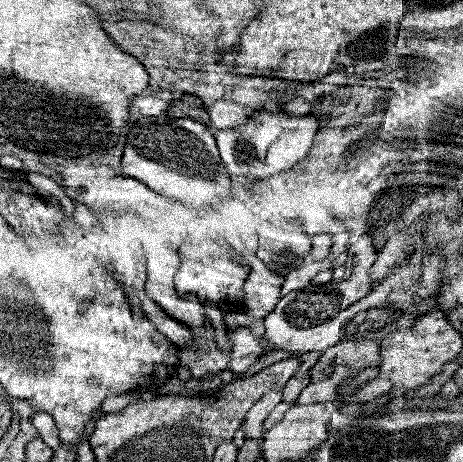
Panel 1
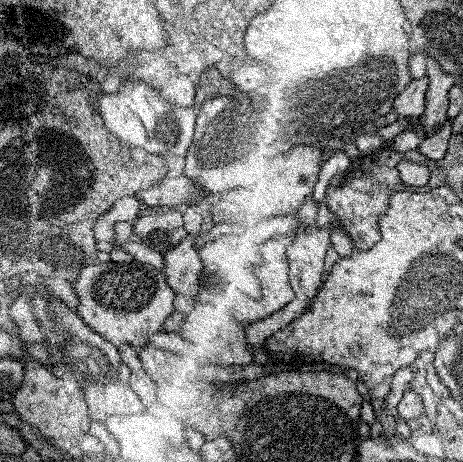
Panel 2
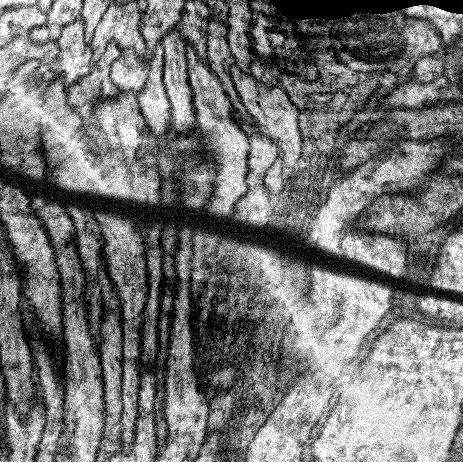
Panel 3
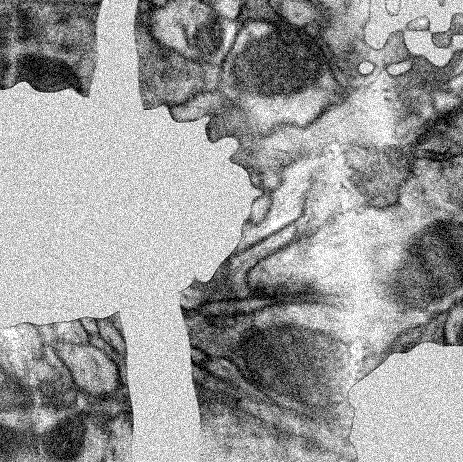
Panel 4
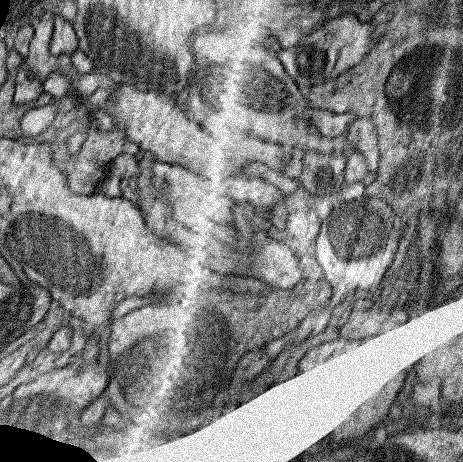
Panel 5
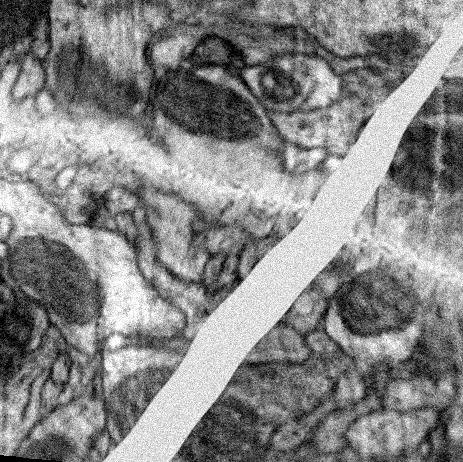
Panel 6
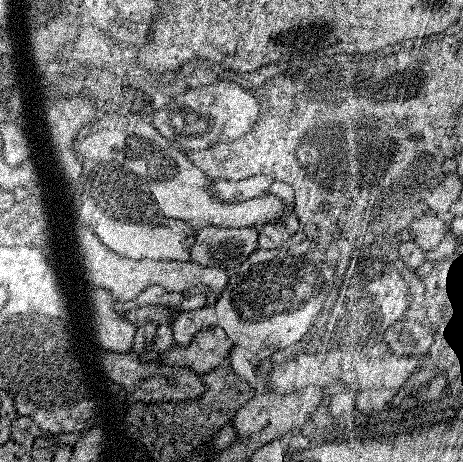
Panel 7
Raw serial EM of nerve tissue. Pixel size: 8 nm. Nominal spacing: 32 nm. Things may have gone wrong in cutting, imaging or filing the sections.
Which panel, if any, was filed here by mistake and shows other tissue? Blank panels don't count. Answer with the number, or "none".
3

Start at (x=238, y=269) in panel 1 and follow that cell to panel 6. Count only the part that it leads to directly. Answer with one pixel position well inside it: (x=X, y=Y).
(x=232, y=241)

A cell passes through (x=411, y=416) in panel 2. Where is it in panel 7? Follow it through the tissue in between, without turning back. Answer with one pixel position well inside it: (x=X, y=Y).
(x=42, y=451)

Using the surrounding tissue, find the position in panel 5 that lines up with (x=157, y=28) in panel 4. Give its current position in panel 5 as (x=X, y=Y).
(x=367, y=43)

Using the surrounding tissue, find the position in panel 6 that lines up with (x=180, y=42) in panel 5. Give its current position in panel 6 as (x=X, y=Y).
(x=140, y=55)

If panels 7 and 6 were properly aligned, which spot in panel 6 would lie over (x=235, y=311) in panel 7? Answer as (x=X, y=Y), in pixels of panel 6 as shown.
(x=346, y=323)

